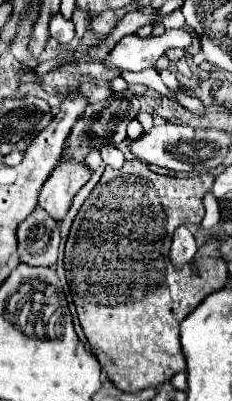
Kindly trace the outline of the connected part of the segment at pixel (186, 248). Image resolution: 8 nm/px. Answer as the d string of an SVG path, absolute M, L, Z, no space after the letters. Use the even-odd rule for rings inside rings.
M178 227L174 233L174 241L172 241L172 249L170 249L170 259L176 267L182 267L186 263L192 261L192 257L196 255L196 241L194 235L188 227Z

